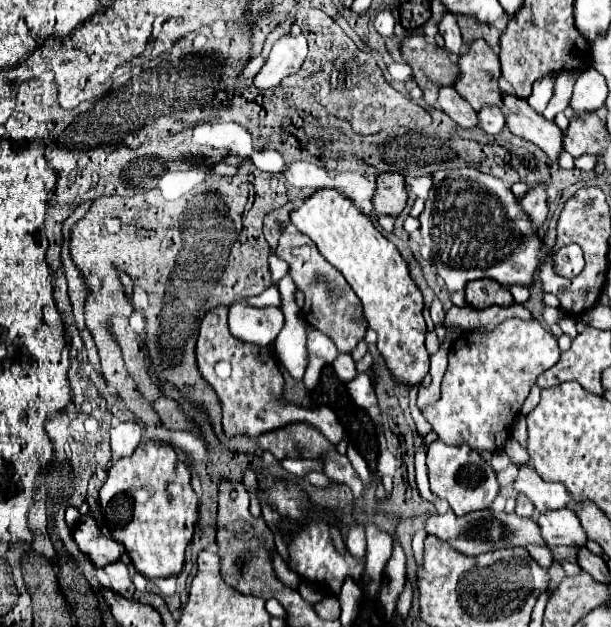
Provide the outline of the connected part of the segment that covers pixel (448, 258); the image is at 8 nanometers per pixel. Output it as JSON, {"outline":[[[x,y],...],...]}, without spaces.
{"outline":[[[474,168],[434,172],[434,188],[430,190],[424,212],[420,214],[420,234],[422,242],[430,246],[430,260],[450,292],[464,290],[466,282],[478,278],[492,278],[502,286],[530,286],[534,282],[534,272],[538,264],[546,256],[542,252],[542,242],[538,240],[538,236],[532,234],[530,220],[522,212],[520,204],[514,200],[510,188],[506,188],[504,182],[500,182],[498,178],[482,174]]]}

